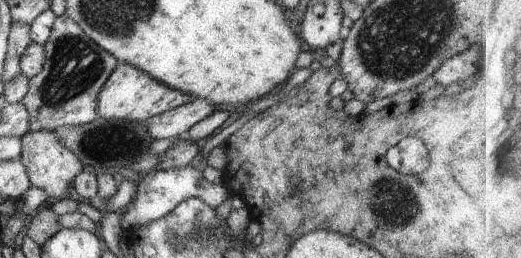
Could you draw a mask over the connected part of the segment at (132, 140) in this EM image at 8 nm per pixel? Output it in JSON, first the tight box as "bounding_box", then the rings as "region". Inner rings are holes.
{"bounding_box":[52,118,154,170],"region":[[[96,118],[90,123],[80,124],[80,126],[60,126],[52,130],[60,144],[74,152],[80,162],[94,168],[110,168],[114,170],[116,166],[128,166],[132,160],[138,160],[142,154],[151,154],[150,146],[154,138],[150,136],[143,122],[128,122],[124,120],[106,120],[106,118]]]}

